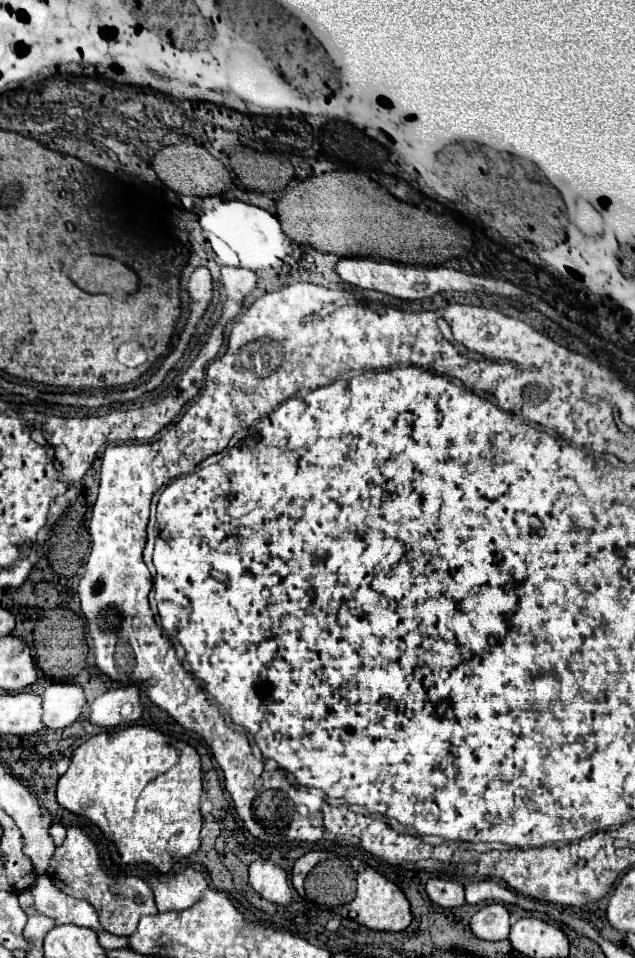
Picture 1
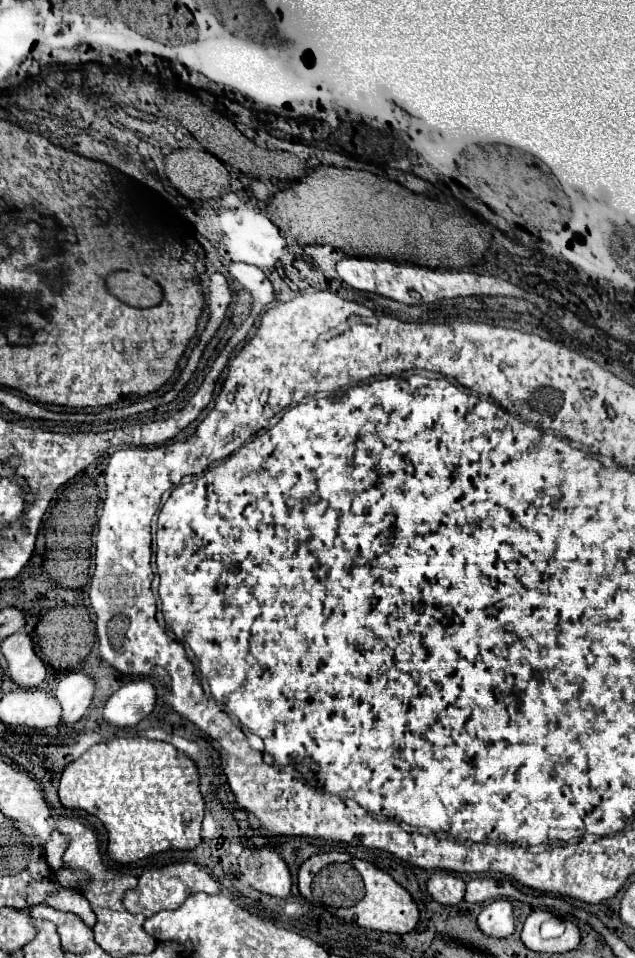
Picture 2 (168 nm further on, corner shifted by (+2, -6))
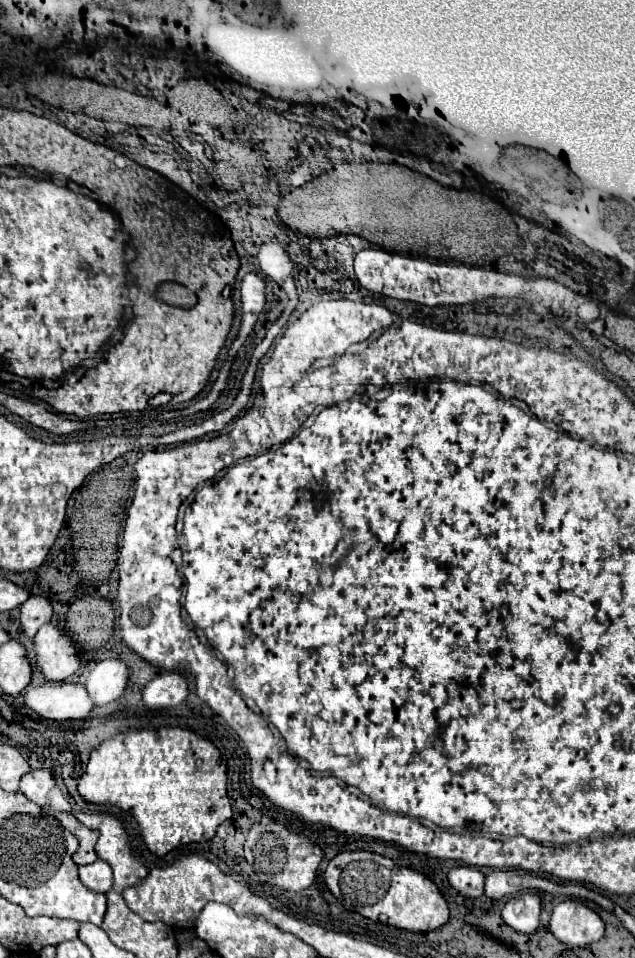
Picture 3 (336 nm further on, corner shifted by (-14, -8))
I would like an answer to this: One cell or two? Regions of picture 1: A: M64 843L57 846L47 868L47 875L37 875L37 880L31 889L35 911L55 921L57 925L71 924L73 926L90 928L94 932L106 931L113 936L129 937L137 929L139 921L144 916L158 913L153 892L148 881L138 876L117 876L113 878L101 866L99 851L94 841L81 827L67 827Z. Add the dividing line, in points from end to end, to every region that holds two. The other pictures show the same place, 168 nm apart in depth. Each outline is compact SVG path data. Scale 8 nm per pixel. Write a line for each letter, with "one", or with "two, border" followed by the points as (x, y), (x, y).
A: two, border (47, 875), (63, 893), (85, 899), (95, 909), (96, 917), (103, 930)

